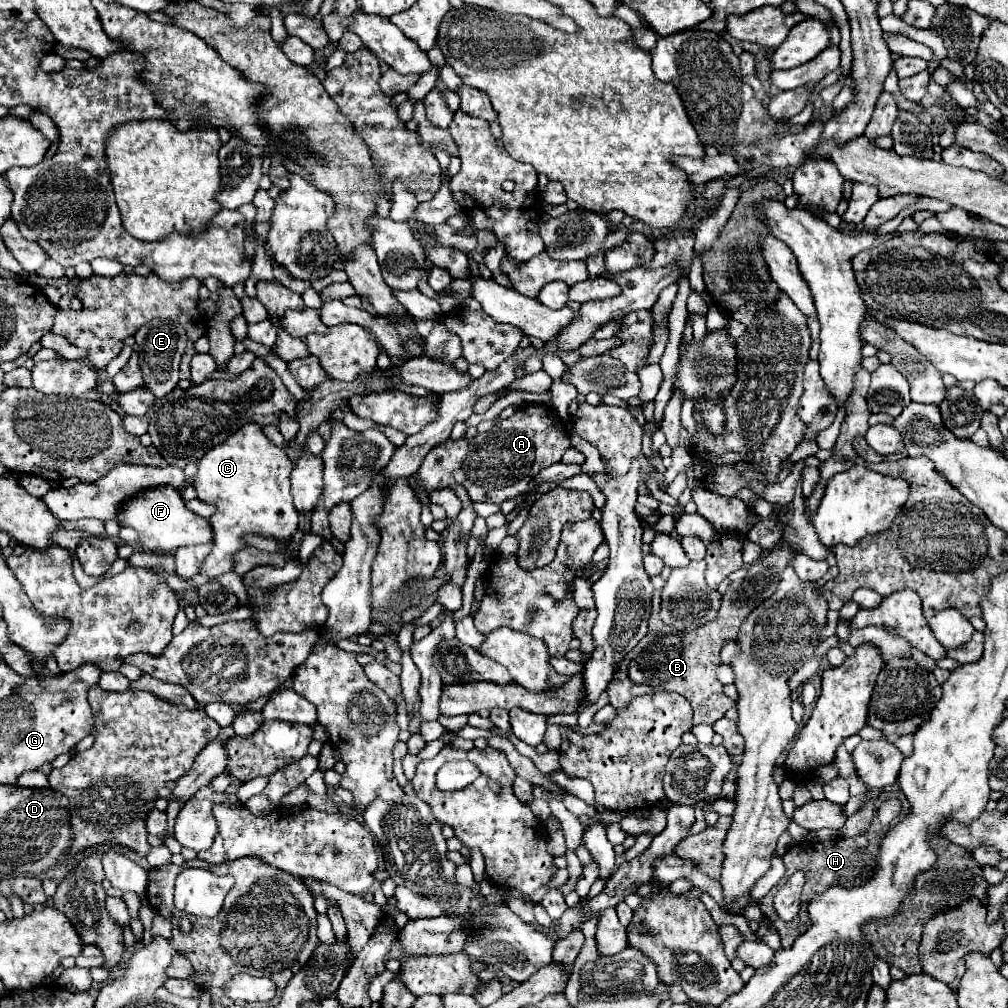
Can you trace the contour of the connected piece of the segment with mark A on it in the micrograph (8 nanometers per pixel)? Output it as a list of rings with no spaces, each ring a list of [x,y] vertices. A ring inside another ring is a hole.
[[[527,403],[517,407],[509,419],[503,419],[489,433],[477,433],[471,439],[447,439],[435,445],[419,467],[423,487],[431,491],[459,483],[467,489],[471,501],[487,501],[497,505],[523,495],[529,481],[541,469],[559,463],[565,449],[571,447],[569,435],[563,431],[555,415],[557,411],[547,403]]]

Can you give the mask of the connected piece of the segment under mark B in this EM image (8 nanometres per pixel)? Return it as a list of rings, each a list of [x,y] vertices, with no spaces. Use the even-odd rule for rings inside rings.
[[[781,541],[783,547],[775,547],[761,563],[755,563],[747,569],[747,577],[743,581],[735,581],[729,585],[729,589],[723,593],[723,603],[717,613],[717,617],[707,623],[705,627],[697,631],[675,631],[673,627],[665,625],[659,619],[661,605],[659,603],[659,591],[653,595],[653,611],[649,617],[649,633],[639,641],[639,645],[631,651],[629,659],[621,661],[621,667],[617,675],[607,685],[609,701],[615,709],[623,709],[633,697],[637,695],[649,695],[655,691],[677,691],[693,705],[693,721],[695,725],[707,723],[713,725],[719,721],[731,707],[735,707],[735,701],[723,693],[723,685],[719,683],[715,669],[721,665],[721,645],[725,639],[737,639],[737,629],[741,621],[765,599],[769,599],[779,583],[779,577],[783,569],[789,565],[787,559],[791,557],[793,549],[787,547]],[[645,683],[659,683],[655,687]]]

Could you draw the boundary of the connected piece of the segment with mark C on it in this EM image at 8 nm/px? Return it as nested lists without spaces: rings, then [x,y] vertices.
[[[243,425],[237,433],[233,433],[231,437],[227,437],[223,443],[215,445],[213,449],[209,449],[209,453],[205,453],[205,457],[199,459],[197,473],[193,477],[193,487],[201,501],[217,507],[217,513],[209,519],[209,523],[213,527],[213,551],[201,563],[201,567],[199,567],[201,575],[215,581],[219,575],[229,573],[233,569],[233,553],[237,549],[245,547],[241,541],[243,533],[259,533],[259,535],[275,537],[275,539],[291,539],[293,537],[293,533],[297,531],[299,513],[293,505],[289,473],[291,473],[291,461],[289,461],[287,453],[267,439],[261,425]]]

